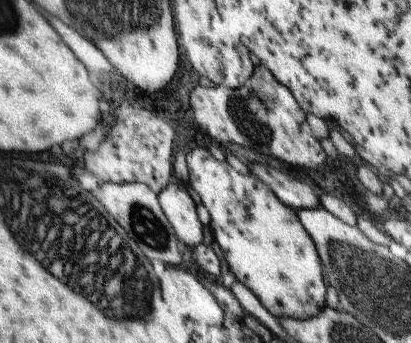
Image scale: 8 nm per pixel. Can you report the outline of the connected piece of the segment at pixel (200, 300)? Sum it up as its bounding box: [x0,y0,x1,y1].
[162,265,225,324]

